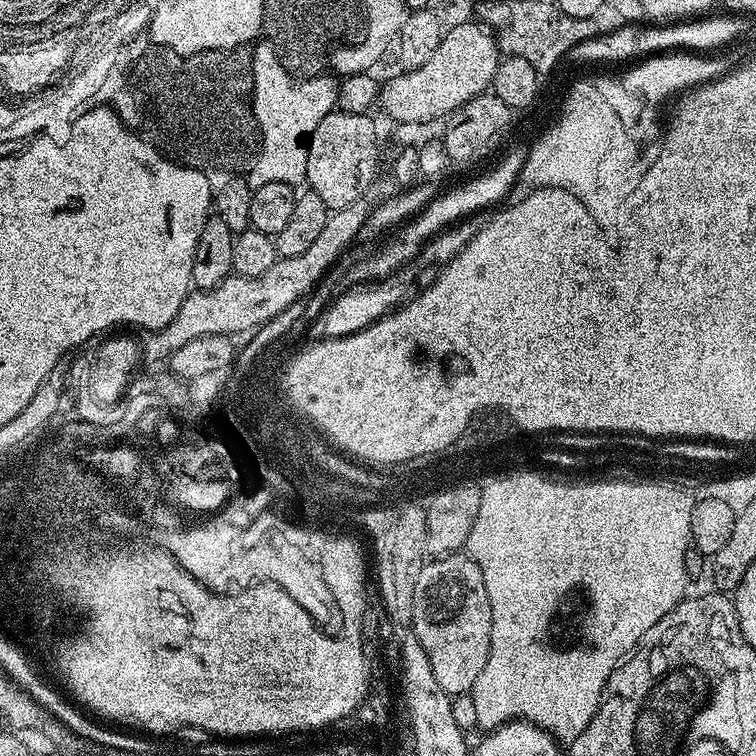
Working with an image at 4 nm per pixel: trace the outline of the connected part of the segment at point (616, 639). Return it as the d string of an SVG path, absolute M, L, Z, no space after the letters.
M520 476L513 480L504 480L501 484L494 484L492 488L485 492L483 508L480 511L480 519L477 520L476 527L470 530L470 538L466 545L467 555L472 557L473 562L478 566L482 566L482 582L486 582L486 594L490 598L490 610L492 611L492 633L490 634L490 654L486 658L486 666L482 666L482 674L478 674L478 682L474 682L471 690L472 701L474 702L474 710L476 712L476 728L482 730L495 730L501 728L504 724L513 722L527 722L537 724L543 732L554 733L560 730L560 726L568 726L568 718L570 724L578 724L584 722L584 718L594 718L596 711L594 710L594 700L603 700L608 687L608 679L617 664L625 659L629 654L636 651L640 646L641 640L647 632L651 631L662 618L666 618L666 614L670 614L670 610L674 610L674 606L685 599L684 583L689 583L689 576L684 573L684 559L688 553L688 549L692 543L692 509L694 507L693 497L688 497L680 488L675 488L672 484L651 484L648 480L600 480L597 484L559 484L558 479L552 478L549 482L536 479L536 476Z

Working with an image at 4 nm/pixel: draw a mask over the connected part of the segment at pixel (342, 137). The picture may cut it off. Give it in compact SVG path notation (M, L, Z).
M333 110L308 139L305 177L307 187L329 210L359 204L365 199L364 191L376 176L376 163L380 160L380 144L376 141L376 124L368 114L350 114Z

